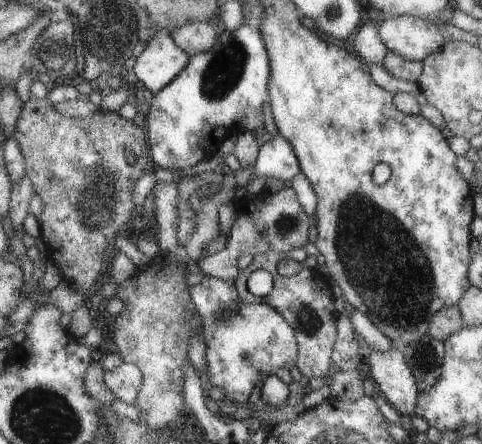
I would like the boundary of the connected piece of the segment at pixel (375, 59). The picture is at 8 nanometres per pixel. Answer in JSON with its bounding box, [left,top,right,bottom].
[353,19,389,64]

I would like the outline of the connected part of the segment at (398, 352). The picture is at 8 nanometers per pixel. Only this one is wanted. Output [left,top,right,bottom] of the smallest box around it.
[368,347,422,416]

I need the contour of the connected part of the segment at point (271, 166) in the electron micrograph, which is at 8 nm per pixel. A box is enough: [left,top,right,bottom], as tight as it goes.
[254,134,301,180]

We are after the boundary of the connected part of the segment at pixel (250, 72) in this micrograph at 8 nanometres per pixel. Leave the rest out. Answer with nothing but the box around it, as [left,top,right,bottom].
[146,23,272,171]

